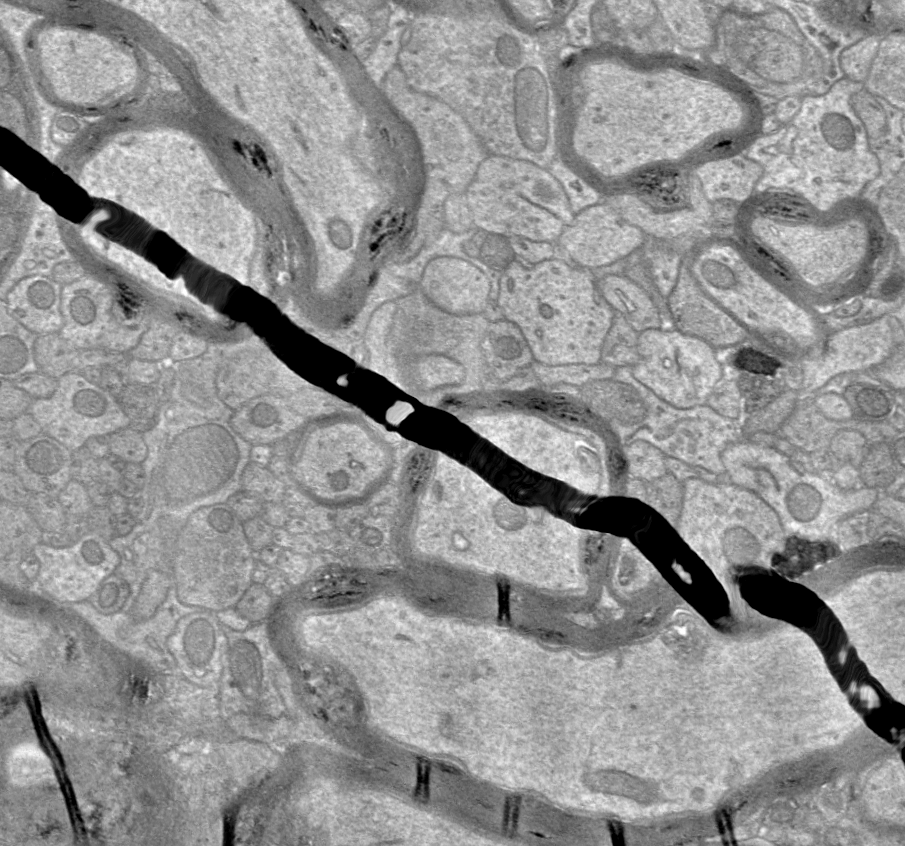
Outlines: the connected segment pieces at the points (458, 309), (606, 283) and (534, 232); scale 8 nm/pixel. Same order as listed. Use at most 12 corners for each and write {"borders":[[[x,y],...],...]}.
{"borders":[[[465,260],[428,262],[419,288],[454,315],[482,314],[491,284]],[[607,275],[600,291],[634,330],[660,328],[659,310],[642,287]],[[488,155],[465,194],[474,226],[556,243],[575,217],[561,184]]]}

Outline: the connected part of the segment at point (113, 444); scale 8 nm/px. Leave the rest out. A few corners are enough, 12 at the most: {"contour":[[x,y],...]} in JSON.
{"contour":[[131,427],[109,435],[110,454],[140,464],[148,453]]}

